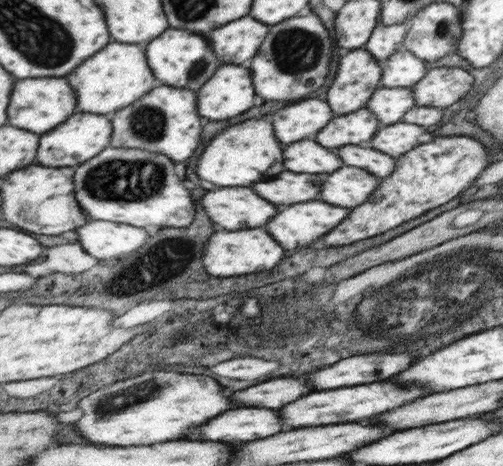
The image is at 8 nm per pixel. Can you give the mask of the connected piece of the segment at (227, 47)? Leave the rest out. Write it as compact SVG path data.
M247 16L247 20L213 30L211 44L220 64L243 64L257 54L267 32L269 28L265 24Z

